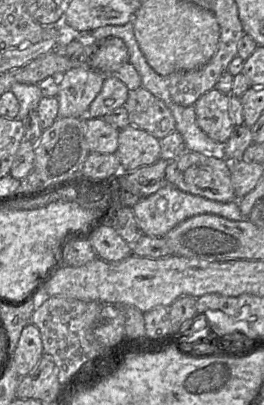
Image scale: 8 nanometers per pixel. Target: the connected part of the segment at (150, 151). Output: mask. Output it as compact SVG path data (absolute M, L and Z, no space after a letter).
M129 125L119 130L118 149L115 154L120 160L121 172L132 172L160 159L160 139Z

